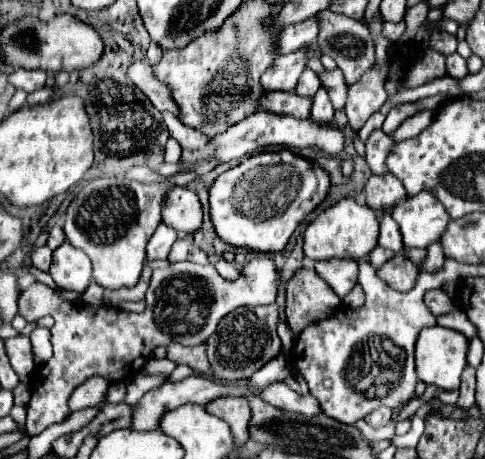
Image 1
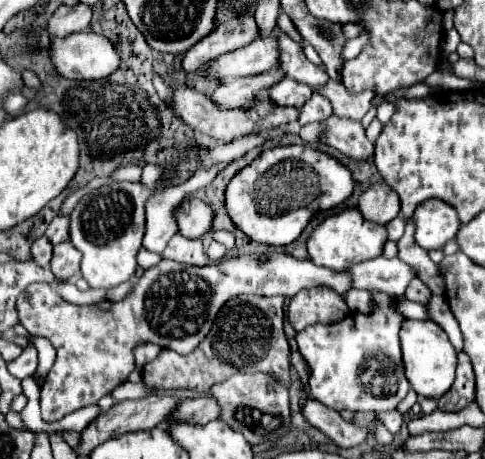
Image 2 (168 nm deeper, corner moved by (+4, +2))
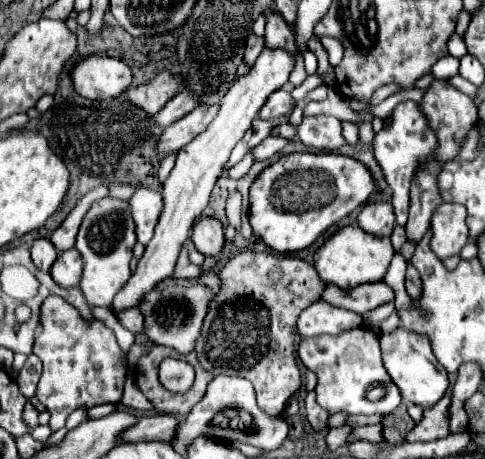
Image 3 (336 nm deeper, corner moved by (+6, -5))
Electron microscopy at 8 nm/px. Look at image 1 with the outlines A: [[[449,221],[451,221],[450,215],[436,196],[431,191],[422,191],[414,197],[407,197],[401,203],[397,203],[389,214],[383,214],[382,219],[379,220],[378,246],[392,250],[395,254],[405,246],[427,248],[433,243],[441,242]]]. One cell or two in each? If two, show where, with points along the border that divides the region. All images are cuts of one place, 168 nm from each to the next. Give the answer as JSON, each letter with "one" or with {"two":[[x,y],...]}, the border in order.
{"A":{"two":[[388,214],[399,227],[402,242],[405,245]]}}

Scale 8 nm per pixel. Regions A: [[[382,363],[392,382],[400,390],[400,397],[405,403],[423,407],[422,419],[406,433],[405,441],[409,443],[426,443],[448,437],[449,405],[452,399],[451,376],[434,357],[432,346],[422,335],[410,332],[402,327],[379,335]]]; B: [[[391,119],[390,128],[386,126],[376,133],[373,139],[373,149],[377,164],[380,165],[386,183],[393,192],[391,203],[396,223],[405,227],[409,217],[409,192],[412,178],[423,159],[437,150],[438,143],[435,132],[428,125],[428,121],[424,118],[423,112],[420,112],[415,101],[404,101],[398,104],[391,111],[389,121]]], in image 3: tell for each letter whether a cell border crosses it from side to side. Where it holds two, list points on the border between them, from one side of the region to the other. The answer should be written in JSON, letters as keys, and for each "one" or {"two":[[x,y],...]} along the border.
{"A":{"two":[[449,385],[434,403],[423,408]]},"B":"one"}

